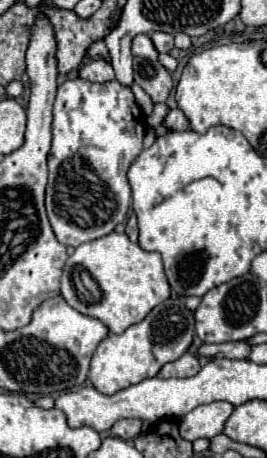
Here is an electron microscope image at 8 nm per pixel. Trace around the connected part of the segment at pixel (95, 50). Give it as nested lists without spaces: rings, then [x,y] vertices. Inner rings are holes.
[[[100,40],[95,42],[87,51],[87,55],[85,55],[85,59],[90,59],[94,57],[102,57],[108,62],[111,61],[110,55],[108,53],[107,47],[103,44],[104,41]]]

